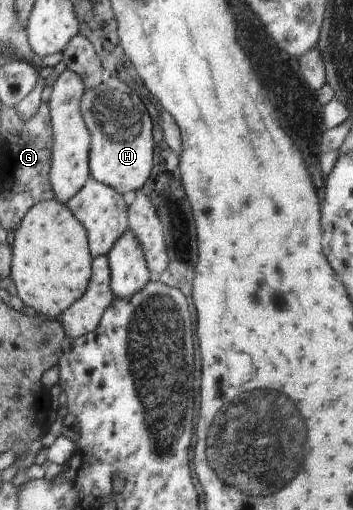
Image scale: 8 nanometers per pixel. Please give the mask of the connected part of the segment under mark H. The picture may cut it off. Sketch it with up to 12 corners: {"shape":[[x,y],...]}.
{"shape":[[122,81],[81,99],[93,177],[139,191],[152,171],[152,121]]}

